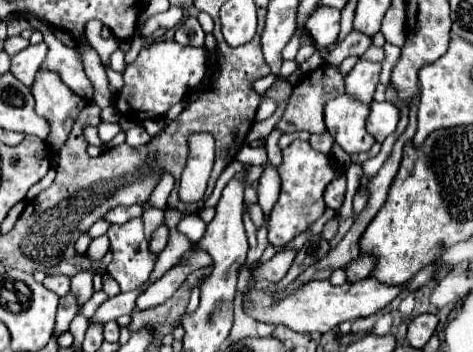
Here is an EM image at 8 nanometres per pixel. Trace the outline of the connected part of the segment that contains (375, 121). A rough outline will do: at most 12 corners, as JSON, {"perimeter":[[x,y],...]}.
{"perimeter":[[371,103],[367,131],[379,143],[395,131],[399,109]]}

